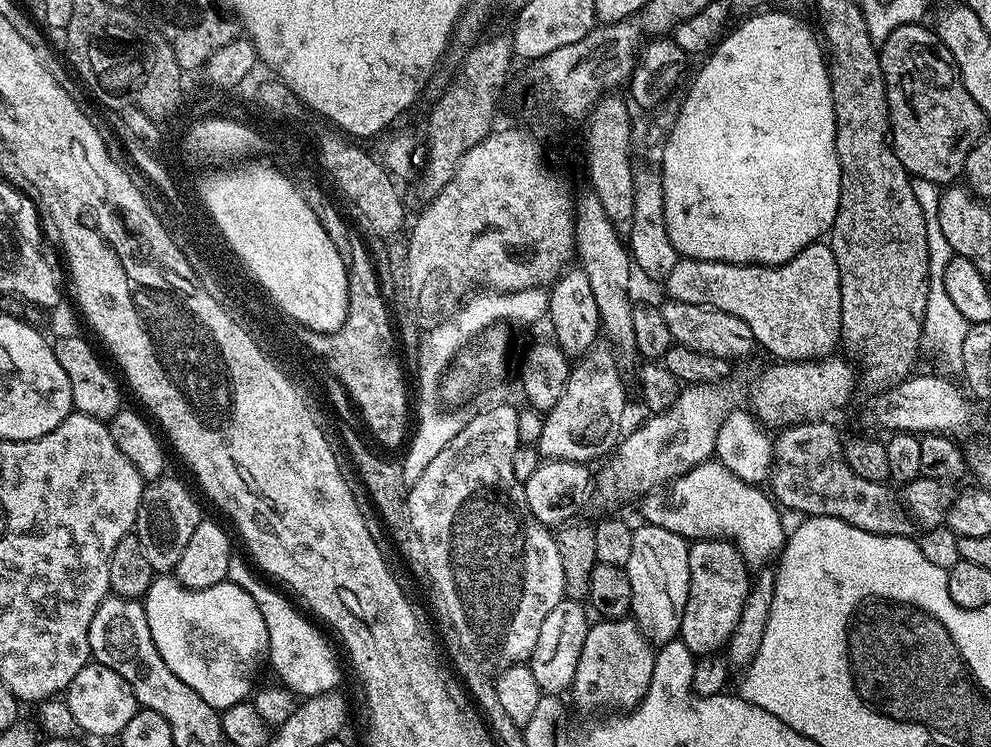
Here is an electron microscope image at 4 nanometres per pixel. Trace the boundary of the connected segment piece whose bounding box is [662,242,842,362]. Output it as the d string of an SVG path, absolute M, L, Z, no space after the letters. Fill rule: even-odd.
M817 242L803 248L798 255L778 264L727 264L726 262L714 262L713 260L689 260L687 258L677 259L674 270L662 282L662 288L668 291L667 295L678 302L690 302L701 304L722 310L726 314L734 314L734 318L742 318L750 330L754 330L754 338L757 345L780 362L789 360L826 360L837 351L840 344L840 323L842 322L842 290L838 278L838 262L834 262L834 254L827 243Z

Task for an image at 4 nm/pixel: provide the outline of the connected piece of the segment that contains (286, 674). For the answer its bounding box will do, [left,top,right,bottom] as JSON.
[228,558,340,697]

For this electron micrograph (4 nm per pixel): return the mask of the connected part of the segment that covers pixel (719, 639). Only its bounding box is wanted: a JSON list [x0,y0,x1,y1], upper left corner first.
[679,540,750,657]

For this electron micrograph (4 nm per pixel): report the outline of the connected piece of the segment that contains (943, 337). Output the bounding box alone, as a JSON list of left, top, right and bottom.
[913,179,969,358]

